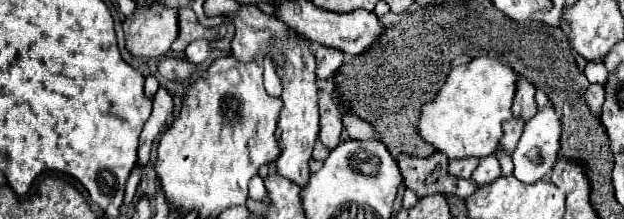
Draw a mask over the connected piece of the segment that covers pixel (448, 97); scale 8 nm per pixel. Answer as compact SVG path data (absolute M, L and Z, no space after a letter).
M475 58L469 64L453 68L437 96L421 106L417 122L419 136L449 160L493 154L503 136L503 122L513 116L511 104L517 78L519 76L511 66L505 66L495 58Z

